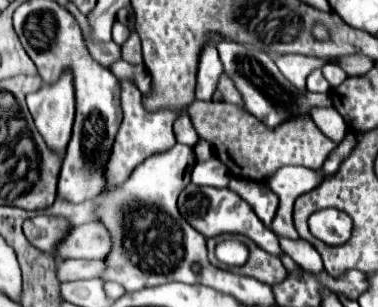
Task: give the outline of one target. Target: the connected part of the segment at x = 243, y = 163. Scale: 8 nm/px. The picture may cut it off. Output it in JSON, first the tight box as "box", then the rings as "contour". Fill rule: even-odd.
{"box":[188,74,334,180],"contour":[[[226,74],[220,76],[216,90],[222,94],[222,100],[230,104],[224,104],[224,102],[210,104],[210,102],[194,100],[188,106],[188,114],[192,118],[192,124],[198,136],[214,144],[218,160],[222,160],[228,170],[230,169],[231,176],[235,176],[236,173],[250,180],[266,180],[280,166],[286,166],[286,164],[298,164],[298,166],[318,170],[324,164],[326,156],[332,152],[334,148],[332,140],[328,140],[316,128],[316,124],[312,124],[312,118],[288,120],[288,124],[280,124],[280,128],[270,130],[270,128],[264,128],[264,124],[260,124],[260,120],[256,120],[250,112],[236,108],[236,106],[242,106],[242,98],[238,96],[238,90],[234,88],[232,80],[228,80]]]}

